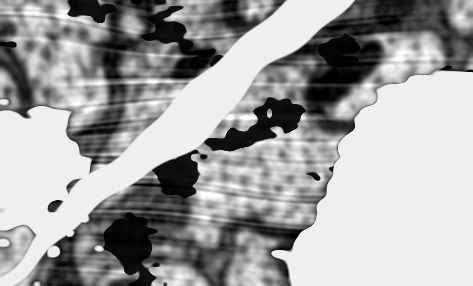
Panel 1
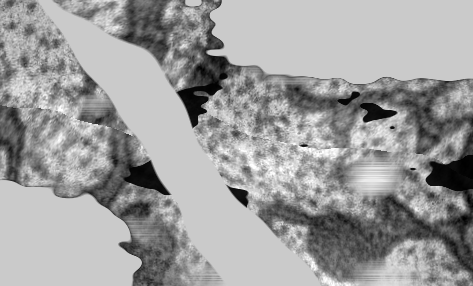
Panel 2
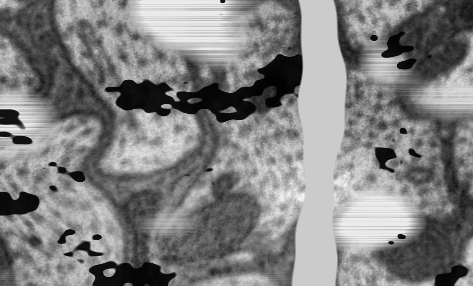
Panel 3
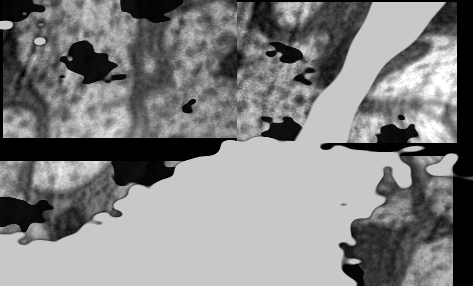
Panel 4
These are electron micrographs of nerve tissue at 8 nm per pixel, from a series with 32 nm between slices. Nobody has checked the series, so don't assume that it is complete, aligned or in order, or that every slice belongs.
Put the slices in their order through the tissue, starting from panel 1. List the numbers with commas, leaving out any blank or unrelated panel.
1, 4, 3, 2

